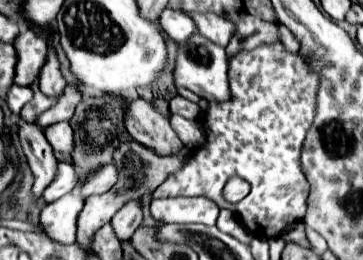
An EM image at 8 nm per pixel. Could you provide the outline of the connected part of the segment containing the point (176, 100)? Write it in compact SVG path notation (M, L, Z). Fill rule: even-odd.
M176 95L170 99L170 113L178 113L186 119L198 119L198 113L200 113L200 107L188 99L184 99L182 95Z

